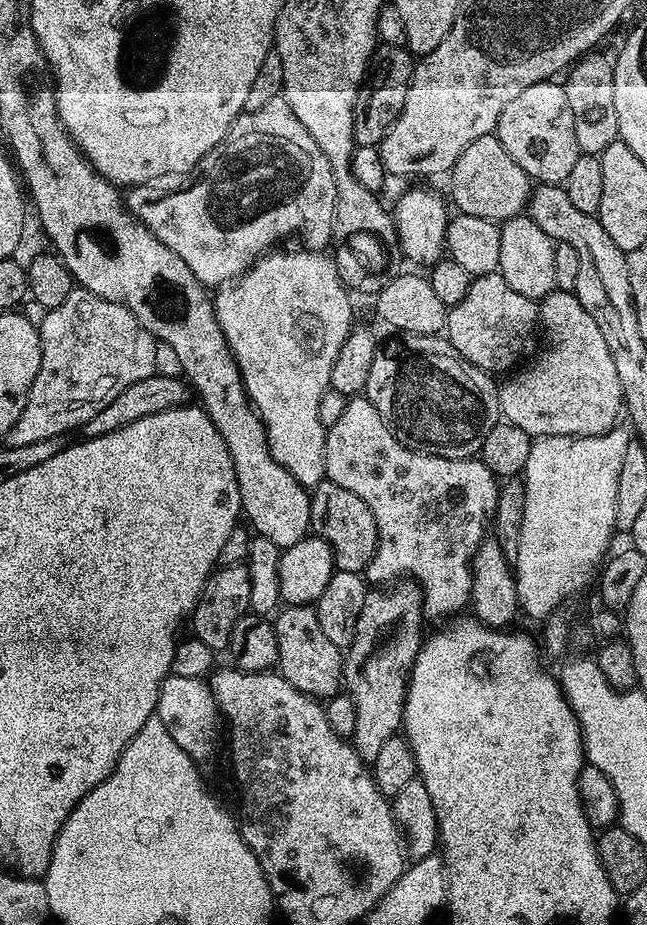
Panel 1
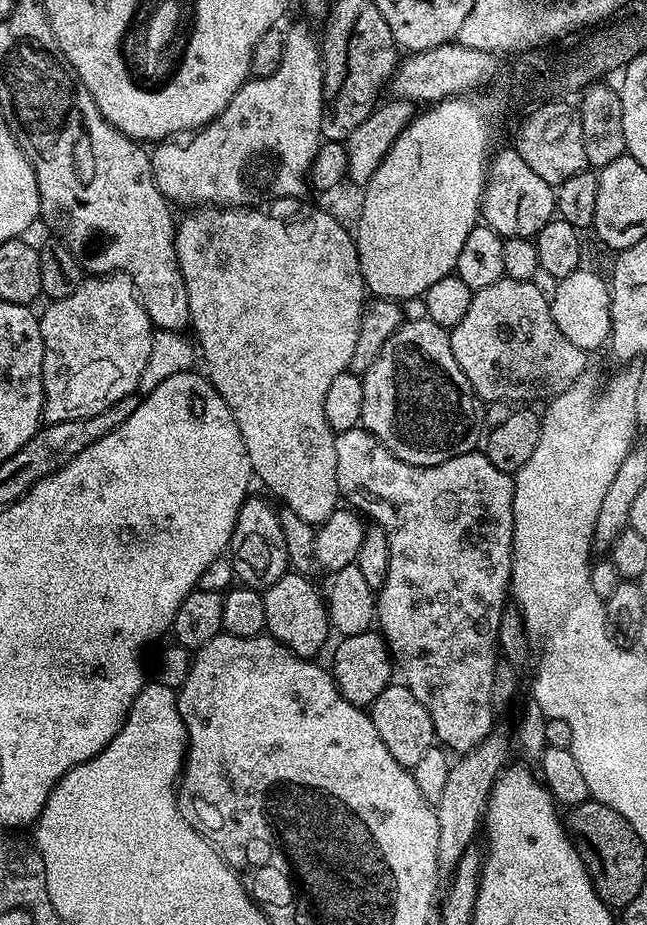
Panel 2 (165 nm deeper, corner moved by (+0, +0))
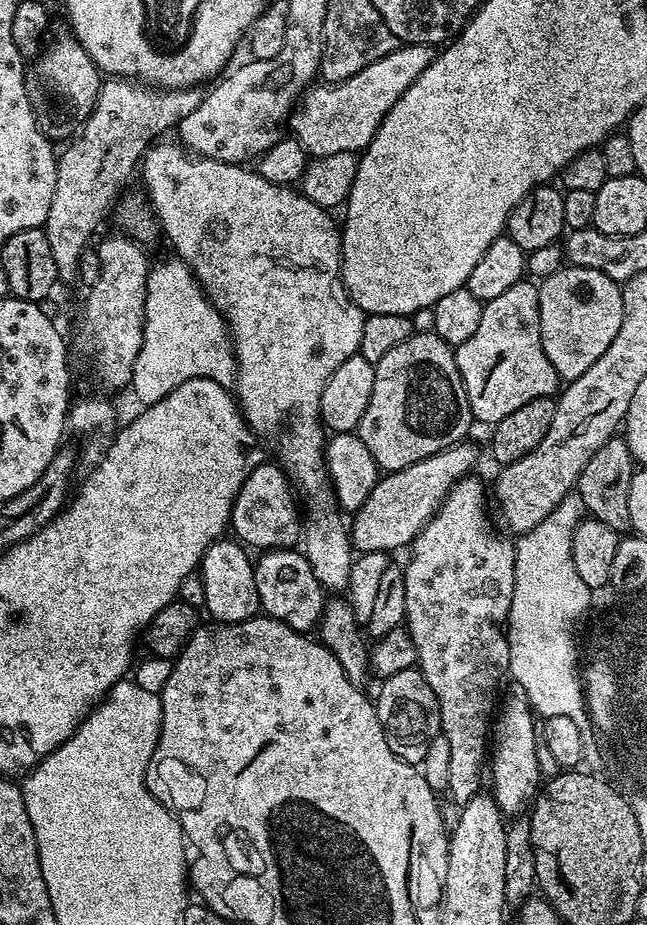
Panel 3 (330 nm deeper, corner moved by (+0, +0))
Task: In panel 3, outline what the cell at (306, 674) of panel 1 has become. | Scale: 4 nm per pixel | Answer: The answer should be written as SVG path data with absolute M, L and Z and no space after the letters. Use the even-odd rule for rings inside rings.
M273 548L261 551L257 556L260 557L254 560L254 586L258 586L263 615L274 617L296 632L311 633L324 613L326 589L320 585L318 578L314 578L303 551Z

